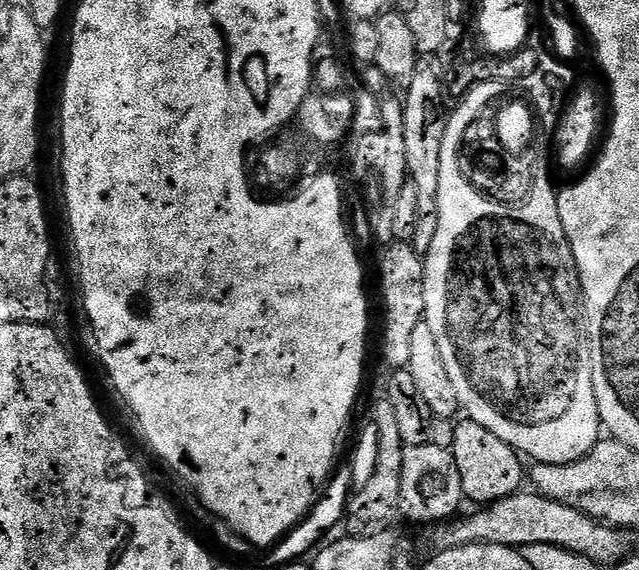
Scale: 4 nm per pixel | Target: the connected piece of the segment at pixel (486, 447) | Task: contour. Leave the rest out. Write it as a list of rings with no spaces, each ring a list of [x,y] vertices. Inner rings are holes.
[[[466,418],[460,419],[455,425],[453,446],[450,449],[455,455],[457,470],[461,474],[463,495],[470,503],[472,500],[475,506],[496,504],[506,496],[515,495],[524,487],[525,468],[523,472],[524,461],[520,453],[501,442],[497,434],[485,430],[485,426]]]

